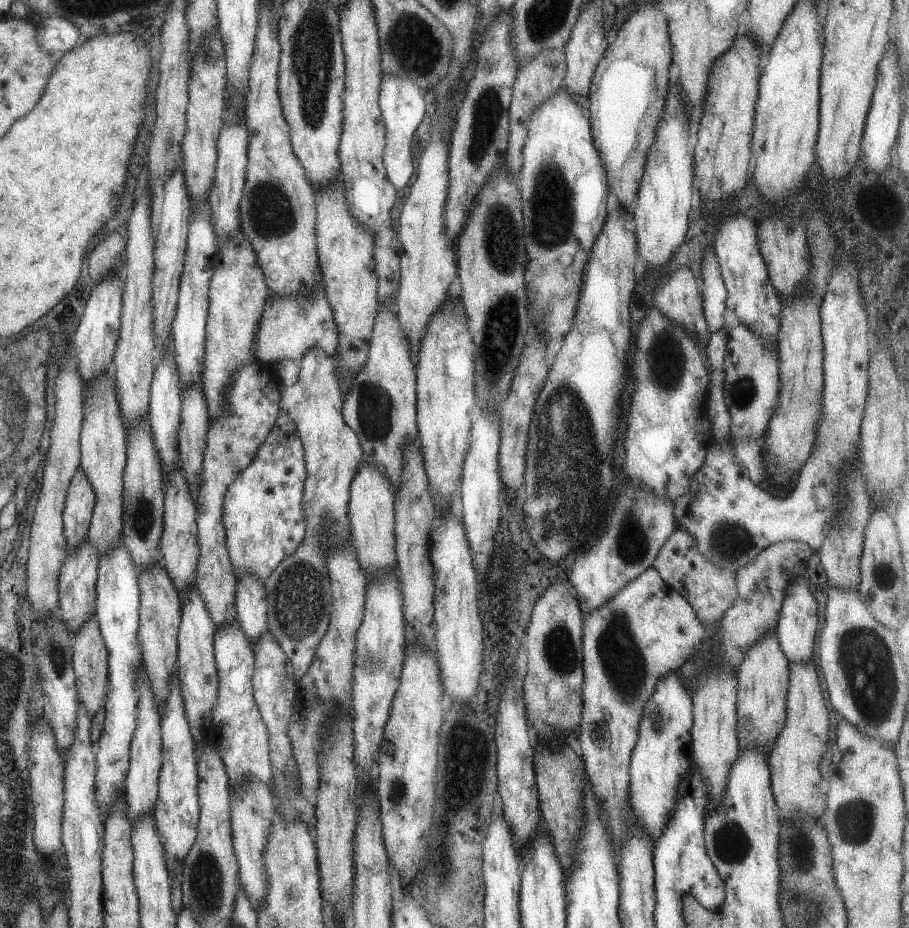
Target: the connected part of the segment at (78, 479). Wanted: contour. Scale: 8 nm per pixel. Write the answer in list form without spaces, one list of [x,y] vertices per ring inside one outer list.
[[[77,471],[67,487],[62,510],[62,531],[67,550],[76,549],[86,538],[94,498],[86,476]]]

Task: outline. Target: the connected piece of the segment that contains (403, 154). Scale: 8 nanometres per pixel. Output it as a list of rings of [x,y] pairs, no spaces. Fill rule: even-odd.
[[[383,74],[380,80],[378,103],[380,116],[384,122],[384,147],[382,161],[388,181],[396,190],[403,188],[411,174],[411,136],[423,118],[423,91],[411,81],[395,75]]]

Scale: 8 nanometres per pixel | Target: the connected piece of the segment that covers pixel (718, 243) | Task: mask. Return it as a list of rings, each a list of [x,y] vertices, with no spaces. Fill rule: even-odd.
[[[735,216],[729,220],[723,220],[719,230],[715,232],[713,240],[714,255],[716,256],[719,272],[724,282],[727,298],[726,307],[733,310],[740,324],[751,333],[768,343],[768,346],[776,346],[776,338],[779,330],[780,298],[778,292],[770,283],[766,264],[755,246],[756,230],[749,218]]]

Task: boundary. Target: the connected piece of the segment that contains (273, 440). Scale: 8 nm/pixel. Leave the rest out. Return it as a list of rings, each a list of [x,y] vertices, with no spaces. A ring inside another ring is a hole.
[[[278,413],[251,464],[229,484],[223,496],[223,527],[235,577],[255,574],[265,581],[277,564],[305,538],[303,484],[307,478],[303,446],[291,416]]]

